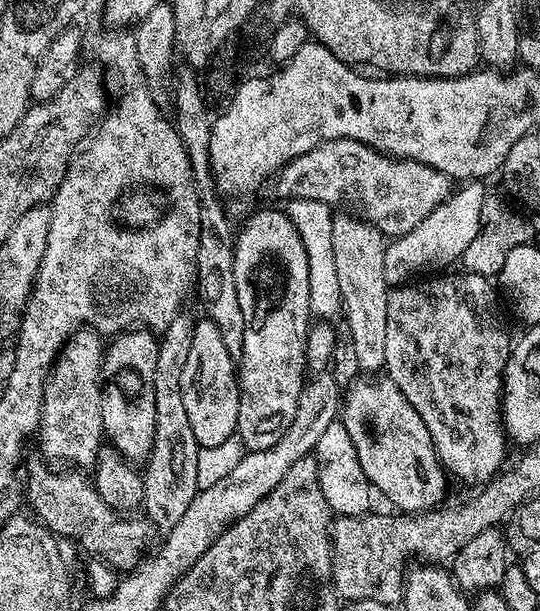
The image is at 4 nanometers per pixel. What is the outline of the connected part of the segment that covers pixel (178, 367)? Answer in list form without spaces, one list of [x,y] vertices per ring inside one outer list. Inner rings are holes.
[[[188,311],[178,312],[177,317],[160,333],[157,341],[157,357],[155,358],[155,442],[151,446],[149,459],[143,464],[143,502],[141,508],[147,517],[148,523],[161,534],[167,534],[183,518],[187,506],[198,494],[199,482],[199,448],[195,442],[195,433],[191,431],[191,422],[187,418],[187,410],[183,406],[183,390],[181,379],[183,378],[183,366],[187,362],[187,353],[191,350],[191,338],[193,337],[194,317],[189,317]]]

